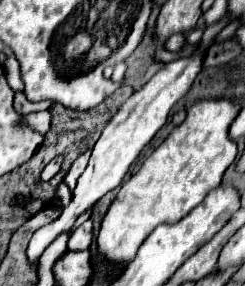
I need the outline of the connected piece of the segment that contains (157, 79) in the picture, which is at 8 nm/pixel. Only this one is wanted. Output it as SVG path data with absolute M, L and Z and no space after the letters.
M202 50L196 52L194 56L190 58L180 58L180 60L174 60L170 64L166 64L160 72L156 72L148 84L144 84L142 90L134 92L124 104L122 108L116 112L116 116L106 124L106 128L102 130L102 136L98 138L98 142L94 144L92 148L92 156L90 156L90 162L86 166L86 170L82 172L82 176L78 178L78 184L74 188L74 198L72 202L62 210L62 214L52 220L50 224L42 226L40 230L34 232L30 244L28 244L28 250L26 250L26 256L28 256L28 262L36 264L38 258L42 256L42 252L48 248L48 244L58 238L62 232L70 230L72 224L76 222L76 218L86 212L88 208L92 208L106 192L114 190L124 174L128 172L130 164L138 158L138 154L142 152L142 148L154 138L154 134L166 124L166 118L172 110L172 106L188 92L188 88L192 86L196 74L200 72L200 66L202 66Z

